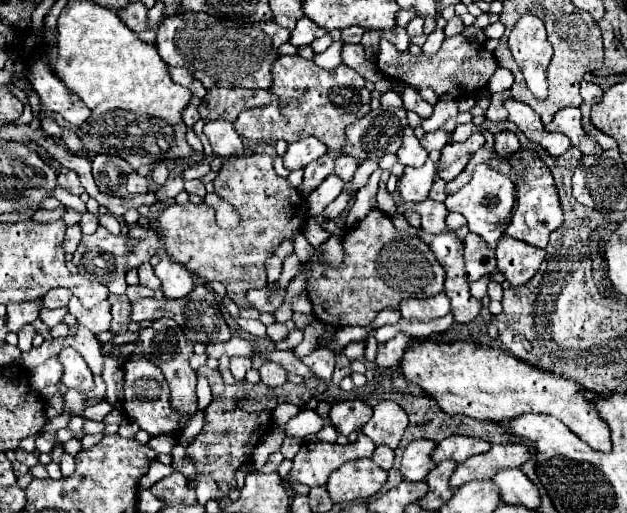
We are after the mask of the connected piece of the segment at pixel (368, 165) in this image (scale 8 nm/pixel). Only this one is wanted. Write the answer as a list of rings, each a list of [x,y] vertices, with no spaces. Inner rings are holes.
[[[365,160],[357,170],[355,170],[355,174],[353,174],[353,180],[347,184],[347,188],[351,190],[351,192],[357,192],[357,190],[361,190],[365,184],[367,184],[367,180],[369,180],[369,176],[373,174],[377,170],[377,162],[375,160]]]

